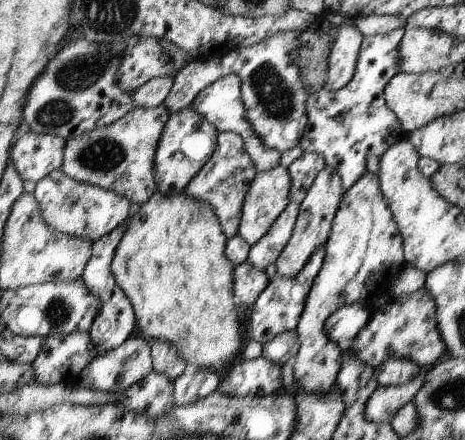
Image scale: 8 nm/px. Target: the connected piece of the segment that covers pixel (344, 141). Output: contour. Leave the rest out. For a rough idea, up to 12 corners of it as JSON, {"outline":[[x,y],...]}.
{"outline":[[404,28],[364,36],[357,70],[306,101],[299,146],[344,194],[408,139],[385,99]]}

